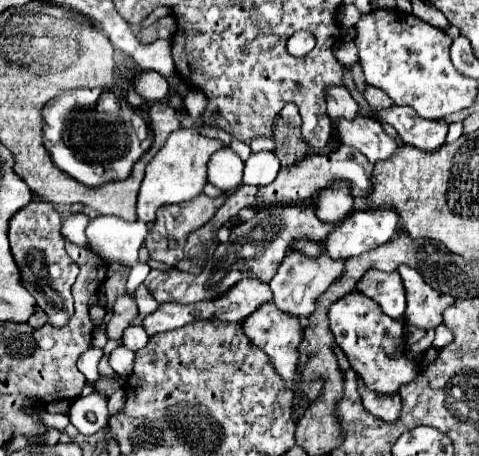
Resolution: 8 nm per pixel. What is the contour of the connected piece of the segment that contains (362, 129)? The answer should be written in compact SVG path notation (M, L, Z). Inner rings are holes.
M356 116L356 120L340 120L336 134L342 144L358 148L372 164L392 158L396 146L400 146L384 132L376 118Z

